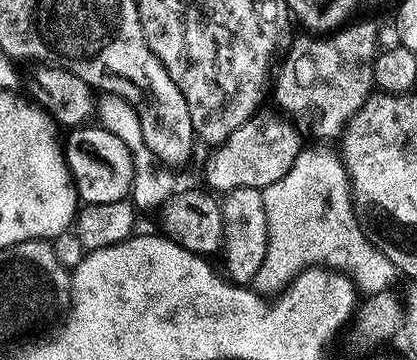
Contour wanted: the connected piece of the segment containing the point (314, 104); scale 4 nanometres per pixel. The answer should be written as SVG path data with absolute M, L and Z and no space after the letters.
M351 24L323 38L312 34L297 35L283 57L284 65L282 60L274 76L274 96L276 92L277 100L290 112L305 112L306 115L312 116L313 122L316 123L316 132L320 136L337 137L349 118L368 100L374 88L372 61L378 51L376 28L372 24Z

